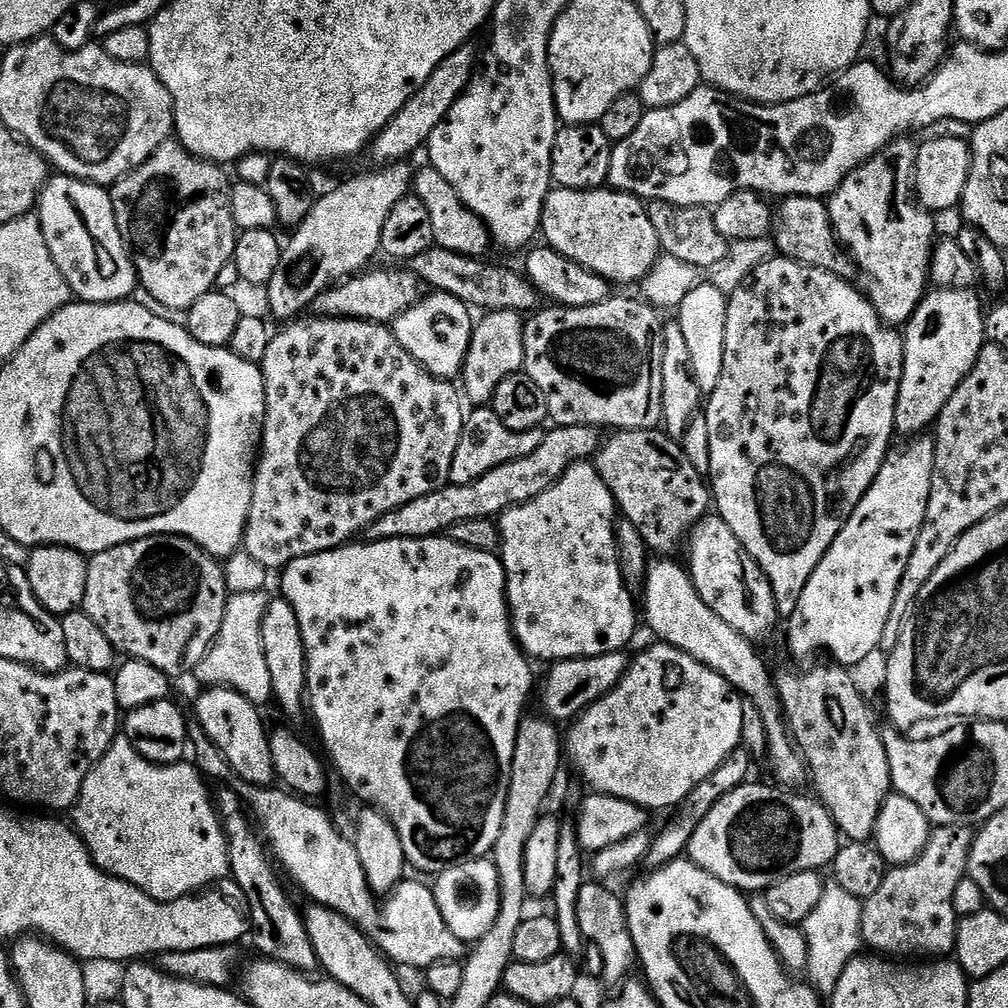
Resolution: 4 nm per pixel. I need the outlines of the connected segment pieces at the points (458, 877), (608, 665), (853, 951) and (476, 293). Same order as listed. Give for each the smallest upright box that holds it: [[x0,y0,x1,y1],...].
[[434,859,500,942],[539,651,630,722],[802,882,863,997],[410,246,542,314]]

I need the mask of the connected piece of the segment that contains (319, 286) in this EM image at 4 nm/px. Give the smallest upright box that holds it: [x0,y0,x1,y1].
[266,162,414,321]

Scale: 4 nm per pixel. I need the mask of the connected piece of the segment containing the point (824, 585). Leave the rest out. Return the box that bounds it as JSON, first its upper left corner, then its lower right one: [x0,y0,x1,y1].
[787,434,935,666]

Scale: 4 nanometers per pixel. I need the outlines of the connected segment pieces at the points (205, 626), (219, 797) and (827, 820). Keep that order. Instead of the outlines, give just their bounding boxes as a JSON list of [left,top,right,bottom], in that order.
[[82,536,229,677],[214,787,320,973],[687,783,842,894]]

